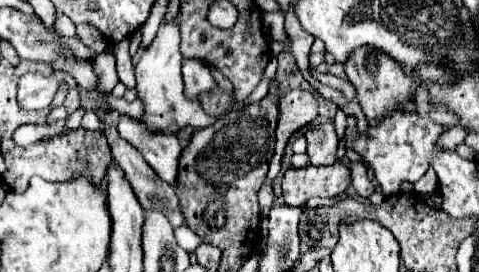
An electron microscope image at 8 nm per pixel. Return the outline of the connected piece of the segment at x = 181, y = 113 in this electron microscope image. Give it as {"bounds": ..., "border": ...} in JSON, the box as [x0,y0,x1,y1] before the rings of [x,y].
{"bounds":[135,19,217,135],"border":[[[173,19],[159,27],[157,37],[147,47],[147,51],[143,53],[143,57],[139,59],[135,67],[137,99],[143,101],[143,115],[139,121],[147,127],[147,131],[177,135],[187,125],[203,129],[217,121],[217,117],[211,117],[203,111],[197,99],[189,99],[185,95],[183,77],[181,77],[181,61],[183,57],[179,53],[179,25],[177,25],[177,19]]]}

